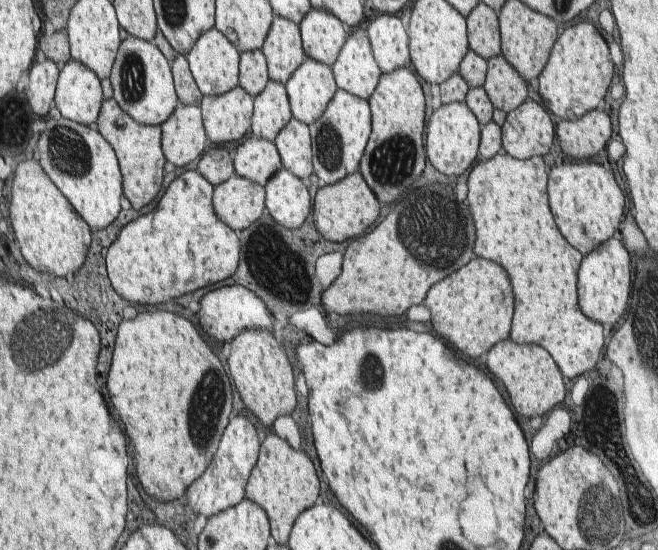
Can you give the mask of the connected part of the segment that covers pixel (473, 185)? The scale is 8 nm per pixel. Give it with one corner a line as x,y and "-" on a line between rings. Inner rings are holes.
503,150
490,160
478,162
478,166
470,170
467,201
470,210
474,212
474,222
478,224
478,246
474,246
474,252
502,264
510,276
514,298
518,298
518,308
515,309
516,314
513,313
509,339
518,344
541,346
553,355
562,374
574,379
583,373
593,372
606,340
602,326
594,322
580,307
577,284
584,255
573,244
568,244
562,233
558,232
546,196
546,176
548,172
541,156
518,160

